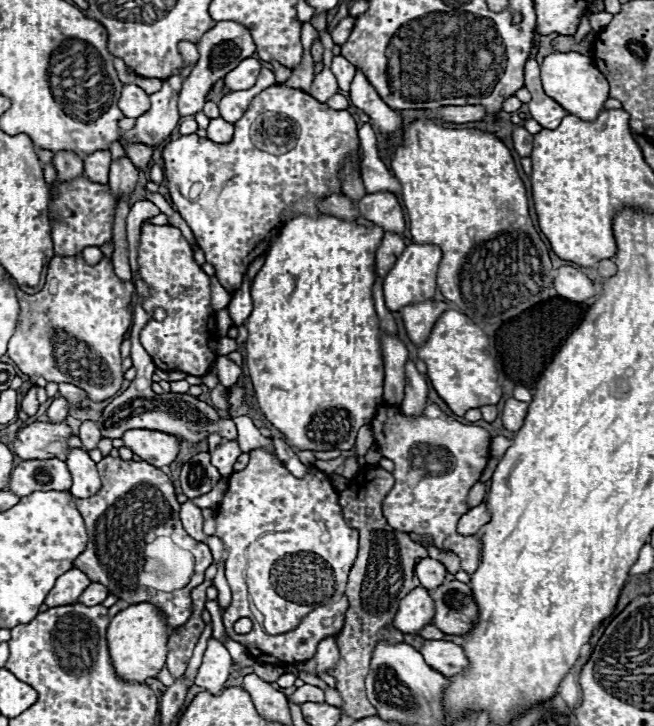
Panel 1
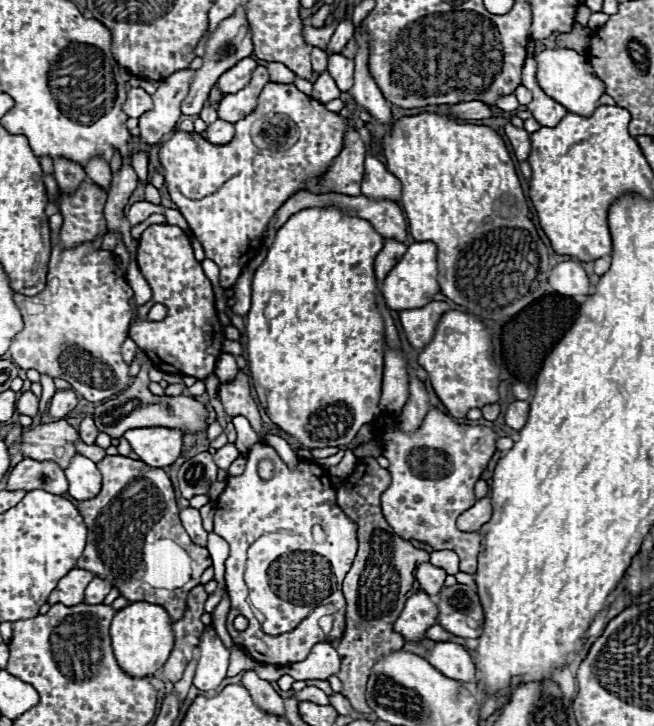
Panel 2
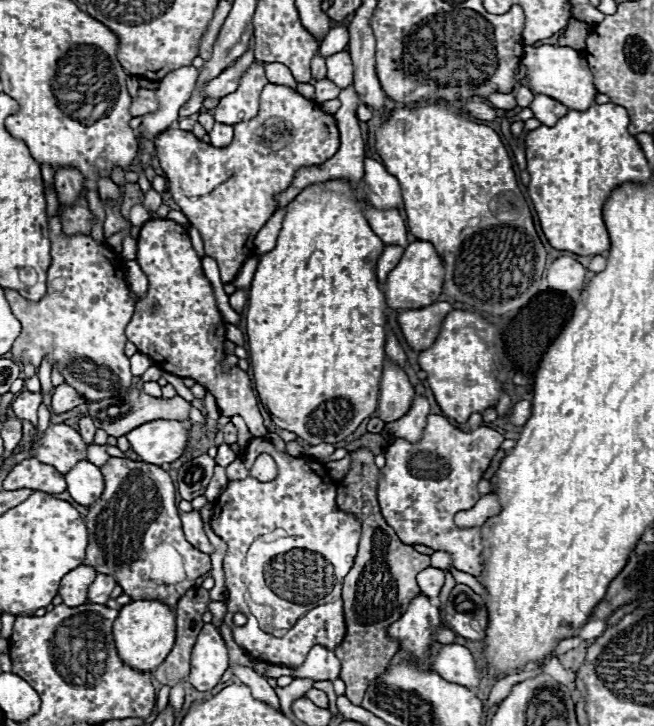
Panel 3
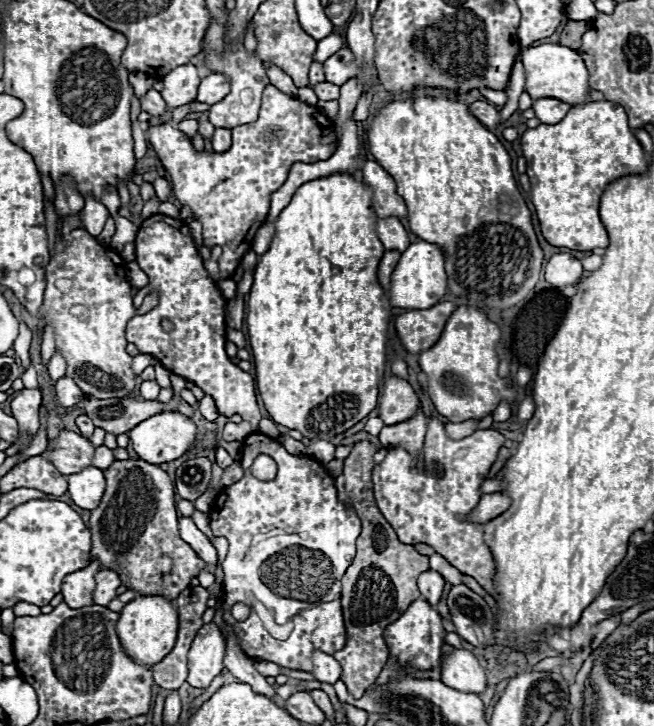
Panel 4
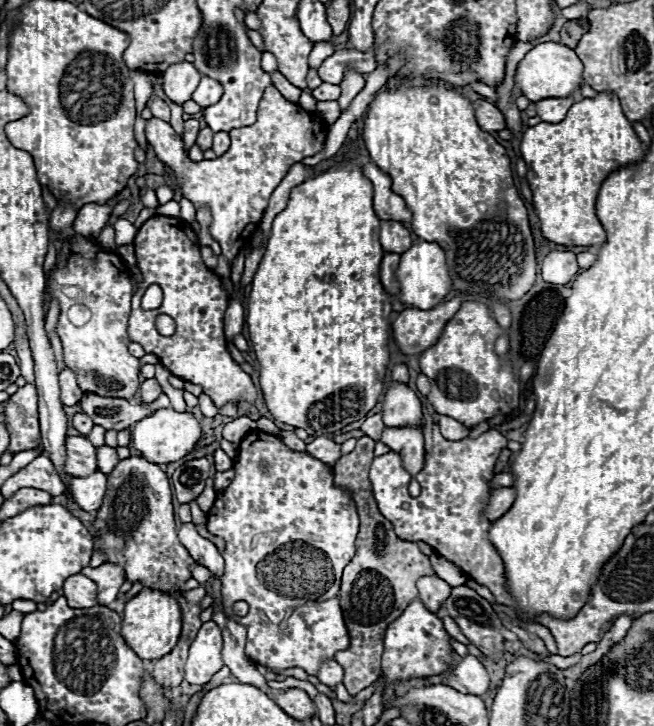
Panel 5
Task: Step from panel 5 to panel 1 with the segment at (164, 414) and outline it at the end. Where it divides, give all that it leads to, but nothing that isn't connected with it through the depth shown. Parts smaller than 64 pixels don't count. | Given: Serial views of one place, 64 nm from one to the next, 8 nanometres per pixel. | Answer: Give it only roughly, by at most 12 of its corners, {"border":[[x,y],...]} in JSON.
{"border":[[134,428],[122,440],[156,468],[172,464],[180,438]]}

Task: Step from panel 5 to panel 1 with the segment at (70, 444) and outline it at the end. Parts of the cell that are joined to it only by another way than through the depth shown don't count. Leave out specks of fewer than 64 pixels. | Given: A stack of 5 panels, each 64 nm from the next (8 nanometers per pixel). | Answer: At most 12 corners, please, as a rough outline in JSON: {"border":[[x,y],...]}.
{"border":[[32,422],[10,438],[22,460],[66,460],[66,422]]}

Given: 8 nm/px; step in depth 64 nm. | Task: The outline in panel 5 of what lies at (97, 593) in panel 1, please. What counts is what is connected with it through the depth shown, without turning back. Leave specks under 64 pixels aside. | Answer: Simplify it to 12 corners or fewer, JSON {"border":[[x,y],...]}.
{"border":[[104,562],[82,572],[98,584],[98,602],[116,600],[126,580],[122,566]]}

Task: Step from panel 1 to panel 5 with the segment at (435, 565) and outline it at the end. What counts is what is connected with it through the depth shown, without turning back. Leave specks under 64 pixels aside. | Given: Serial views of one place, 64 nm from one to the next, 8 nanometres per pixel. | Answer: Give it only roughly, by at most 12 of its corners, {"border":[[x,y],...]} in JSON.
{"border":[[422,576],[418,598],[434,614],[452,586],[438,576]]}

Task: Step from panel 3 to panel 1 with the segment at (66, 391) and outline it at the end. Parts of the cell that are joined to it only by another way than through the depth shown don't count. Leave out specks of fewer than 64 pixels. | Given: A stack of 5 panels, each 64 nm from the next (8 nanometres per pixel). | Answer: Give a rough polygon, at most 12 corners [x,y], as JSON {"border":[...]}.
{"border":[[56,396],[46,414],[50,422],[62,422],[72,404]]}

